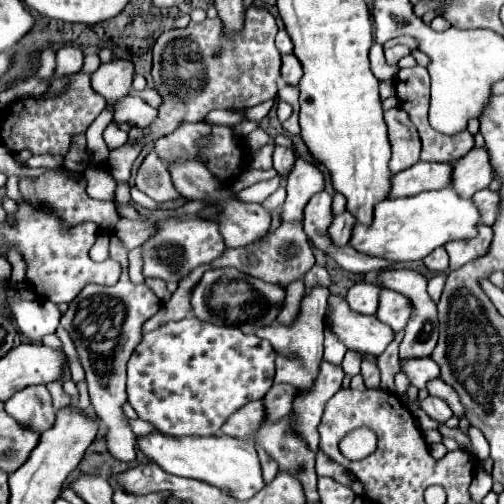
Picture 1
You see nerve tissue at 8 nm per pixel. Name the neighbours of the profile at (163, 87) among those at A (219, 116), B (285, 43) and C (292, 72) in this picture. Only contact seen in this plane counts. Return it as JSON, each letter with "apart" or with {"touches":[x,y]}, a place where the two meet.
{"A":{"touches":[220,109]},"B":{"touches":[275,43]},"C":{"touches":[280,68]}}

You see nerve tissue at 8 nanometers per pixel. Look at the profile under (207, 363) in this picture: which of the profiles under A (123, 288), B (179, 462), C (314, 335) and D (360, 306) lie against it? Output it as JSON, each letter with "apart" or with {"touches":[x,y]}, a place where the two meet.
{"A":{"touches":[125,368]},"B":{"touches":[185,435]},"C":{"touches":[274,351]},"D":"apart"}

